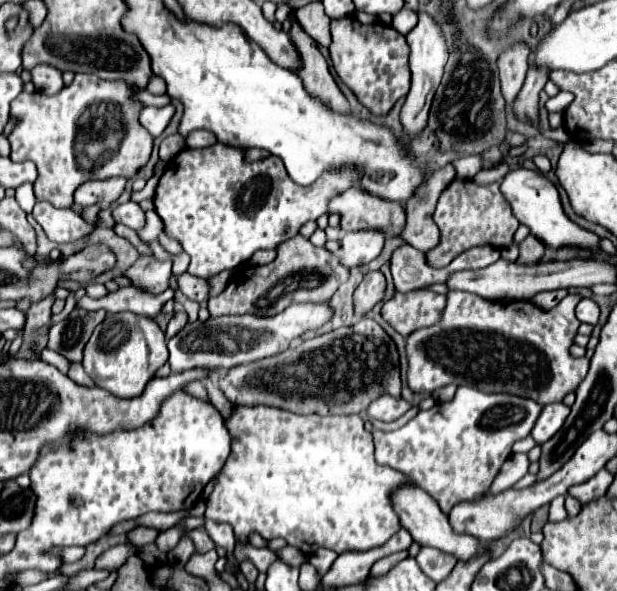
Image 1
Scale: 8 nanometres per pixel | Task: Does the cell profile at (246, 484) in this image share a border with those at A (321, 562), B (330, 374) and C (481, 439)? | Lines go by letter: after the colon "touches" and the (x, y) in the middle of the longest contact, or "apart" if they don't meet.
A: touches (327, 549)
B: touches (297, 413)
C: touches (387, 464)

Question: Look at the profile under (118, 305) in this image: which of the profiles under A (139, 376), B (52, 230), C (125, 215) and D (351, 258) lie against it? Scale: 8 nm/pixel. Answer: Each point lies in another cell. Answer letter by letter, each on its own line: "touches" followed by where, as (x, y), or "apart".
A: touches (132, 312)
B: apart
C: apart
D: apart

